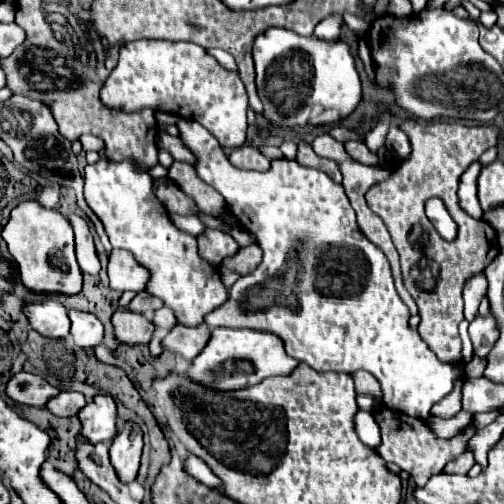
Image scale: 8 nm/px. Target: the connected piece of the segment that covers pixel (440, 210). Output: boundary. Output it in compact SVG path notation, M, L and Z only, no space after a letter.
M439 198L427 200L425 212L431 218L431 224L435 226L435 230L441 234L441 238L447 238L447 240L455 238L455 222L453 222L451 214L447 212L443 200L439 200Z

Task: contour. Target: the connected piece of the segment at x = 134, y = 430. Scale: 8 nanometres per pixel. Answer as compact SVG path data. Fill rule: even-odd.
M125 422L109 448L111 464L119 480L123 480L123 484L131 484L137 480L141 448L143 448L143 434L139 426L133 422Z

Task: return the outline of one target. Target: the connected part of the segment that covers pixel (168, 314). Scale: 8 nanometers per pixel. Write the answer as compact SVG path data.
M159 308L155 310L155 316L153 316L153 324L159 326L159 328L165 328L165 330L171 330L175 326L175 316L169 308Z

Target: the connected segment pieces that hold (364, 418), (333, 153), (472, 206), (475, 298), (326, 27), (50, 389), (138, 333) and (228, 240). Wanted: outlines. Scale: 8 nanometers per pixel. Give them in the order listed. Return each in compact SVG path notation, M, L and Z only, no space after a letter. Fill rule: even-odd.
M359 410L355 414L355 430L357 430L357 436L371 448L377 448L379 446L379 440L381 440L381 432L379 432L379 424L375 420L375 416L371 412L363 412Z
M321 134L313 140L313 150L317 156L321 158L329 158L329 160L335 160L339 164L345 164L349 160L345 148L341 142L337 142L335 138L331 138L329 134Z
M473 162L461 176L459 182L459 206L473 218L481 218L481 206L477 202L477 176L479 176L479 162Z
M483 274L471 276L463 288L463 302L465 302L465 318L471 322L477 318L477 308L487 292L487 278Z
M329 16L329 18L321 20L321 22L315 26L313 36L319 38L319 40L337 40L337 38L339 38L341 22L343 22L343 20L341 20L339 16Z
M19 372L15 374L9 384L7 384L7 396L13 402L25 404L25 406L35 406L35 408L43 408L51 398L55 398L59 394L59 388L51 386L49 382L45 382L41 376L37 374L29 374L29 372Z
M119 308L113 318L113 328L115 328L115 338L119 344L125 346L147 346L153 334L153 324L141 314L129 312L125 308Z
M205 228L205 232L197 236L197 244L199 256L205 262L211 262L213 268L219 268L227 256L235 256L235 252L239 252L239 244L231 238L231 234L217 228Z

